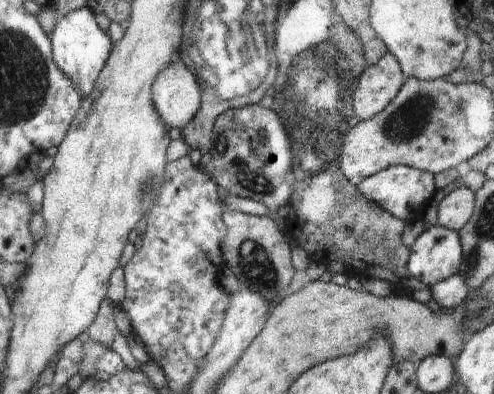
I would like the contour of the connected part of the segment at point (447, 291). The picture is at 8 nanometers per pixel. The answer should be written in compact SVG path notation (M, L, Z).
M455 273L452 277L431 287L431 304L437 309L451 312L452 308L459 306L467 298L468 288L467 280L461 274Z

